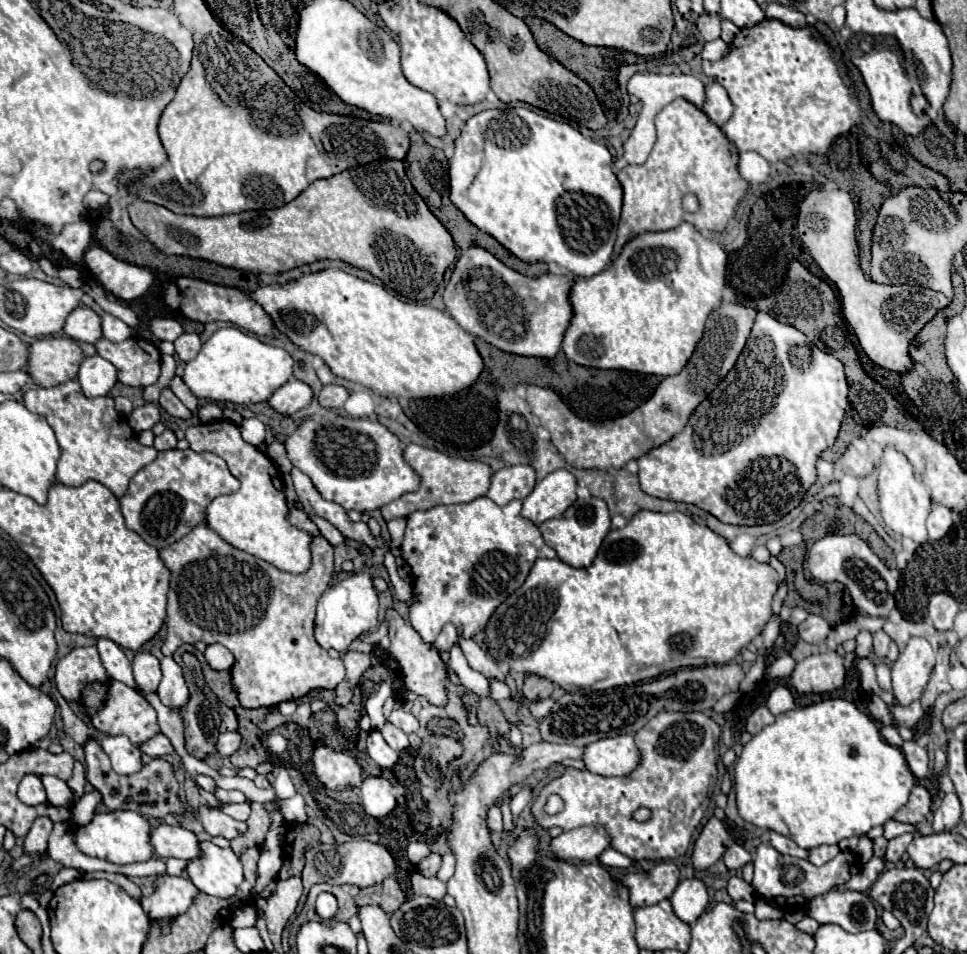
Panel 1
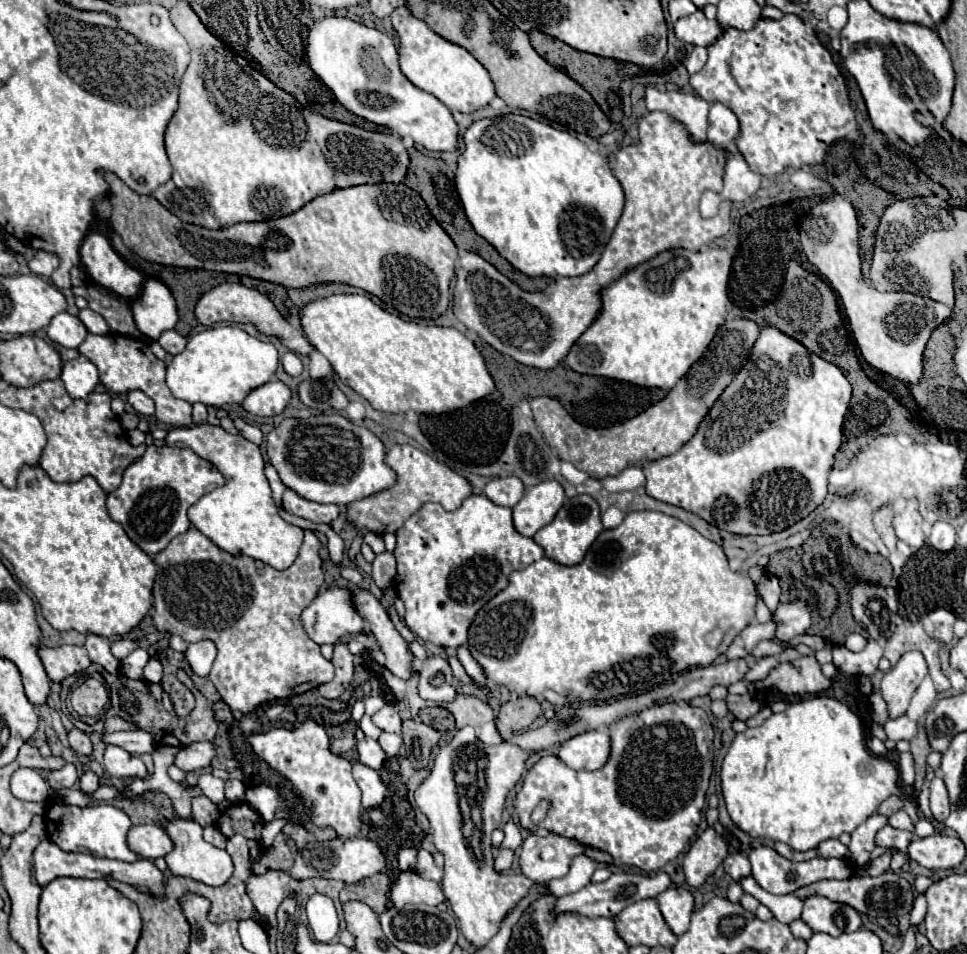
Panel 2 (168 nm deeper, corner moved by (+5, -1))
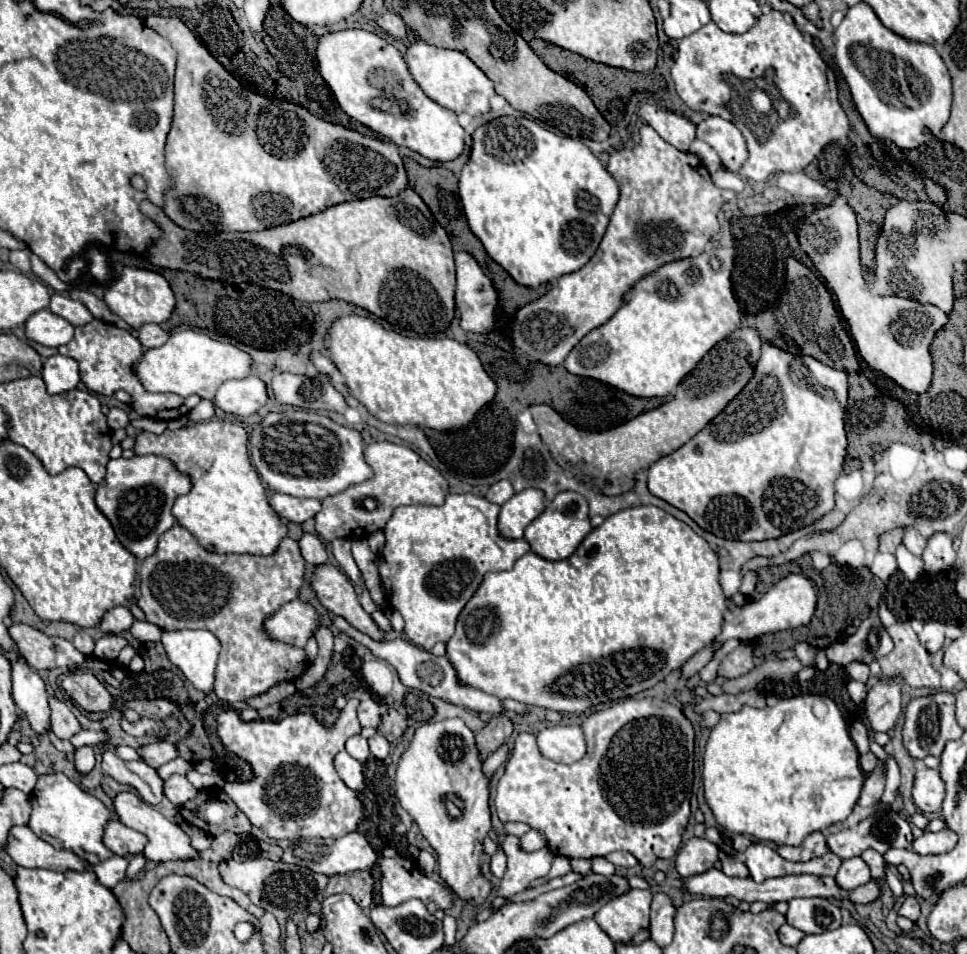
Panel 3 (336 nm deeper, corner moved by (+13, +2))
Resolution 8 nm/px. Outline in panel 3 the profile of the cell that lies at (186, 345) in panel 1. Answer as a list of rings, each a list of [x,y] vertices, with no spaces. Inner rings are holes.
[[[143,324],[137,328],[137,334],[139,334],[139,342],[145,350],[165,344],[169,338],[169,334],[165,330],[161,330],[159,324]]]

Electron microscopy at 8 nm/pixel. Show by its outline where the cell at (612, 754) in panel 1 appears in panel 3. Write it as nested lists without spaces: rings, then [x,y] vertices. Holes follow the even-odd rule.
[[[551,726],[537,734],[537,746],[541,754],[553,762],[573,764],[585,756],[585,738],[581,726]]]

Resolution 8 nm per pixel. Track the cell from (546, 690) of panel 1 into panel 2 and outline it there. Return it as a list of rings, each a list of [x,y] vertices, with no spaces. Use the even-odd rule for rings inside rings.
[[[511,697],[501,705],[497,717],[497,729],[505,741],[509,741],[521,729],[533,725],[533,721],[541,715],[541,705],[535,697]]]

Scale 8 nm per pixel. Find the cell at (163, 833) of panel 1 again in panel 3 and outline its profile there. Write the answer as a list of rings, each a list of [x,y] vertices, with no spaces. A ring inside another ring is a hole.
[[[111,820],[107,824],[107,828],[105,828],[103,844],[113,854],[119,854],[119,856],[129,858],[129,856],[135,856],[135,854],[141,854],[143,852],[145,844],[147,844],[147,838],[141,832],[135,832],[133,828],[127,828],[119,820]]]

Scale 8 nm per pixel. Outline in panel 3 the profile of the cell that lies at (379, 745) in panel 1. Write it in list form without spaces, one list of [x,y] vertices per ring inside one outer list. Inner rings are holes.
[[[361,734],[351,736],[351,738],[345,742],[345,750],[347,750],[355,760],[359,760],[359,762],[365,762],[365,760],[371,756],[369,746],[367,746],[367,740],[365,740]]]

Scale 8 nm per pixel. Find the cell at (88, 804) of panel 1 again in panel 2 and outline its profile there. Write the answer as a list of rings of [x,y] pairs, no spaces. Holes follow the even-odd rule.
[[[85,773],[81,779],[79,779],[79,787],[81,787],[81,791],[83,793],[87,793],[87,795],[93,795],[95,793],[95,789],[99,789],[99,779],[97,779],[97,775],[95,773]]]

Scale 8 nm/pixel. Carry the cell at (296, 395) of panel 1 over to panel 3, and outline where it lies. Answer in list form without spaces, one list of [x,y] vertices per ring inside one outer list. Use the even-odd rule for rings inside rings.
[[[247,376],[241,380],[227,380],[219,386],[213,404],[227,414],[251,416],[267,402],[267,388],[257,376]]]

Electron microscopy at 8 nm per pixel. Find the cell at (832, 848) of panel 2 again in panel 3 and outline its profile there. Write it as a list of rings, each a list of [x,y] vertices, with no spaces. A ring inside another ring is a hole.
[[[877,808],[871,816],[867,816],[865,820],[861,820],[859,824],[845,828],[837,834],[831,834],[827,838],[829,850],[833,854],[837,854],[839,858],[853,858],[853,856],[861,856],[867,848],[877,850],[879,854],[885,854],[889,848],[909,848],[913,842],[913,832],[909,822],[895,810],[889,808]]]

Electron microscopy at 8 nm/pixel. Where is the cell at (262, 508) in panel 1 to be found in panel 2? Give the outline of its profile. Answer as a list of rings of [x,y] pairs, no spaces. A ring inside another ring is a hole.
[[[189,425],[171,429],[167,435],[169,447],[187,447],[199,457],[209,459],[227,479],[227,485],[203,495],[191,509],[191,523],[209,537],[219,549],[231,555],[247,555],[259,559],[273,569],[287,569],[295,563],[303,543],[303,529],[289,525],[281,519],[271,497],[269,481],[263,473],[265,461],[261,449],[247,441],[243,435],[229,435],[219,425]]]

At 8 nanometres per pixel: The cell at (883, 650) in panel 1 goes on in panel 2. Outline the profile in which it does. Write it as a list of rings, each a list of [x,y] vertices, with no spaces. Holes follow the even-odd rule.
[[[869,641],[861,653],[841,649],[841,667],[839,667],[839,647],[833,647],[833,663],[839,671],[847,675],[871,675],[877,669],[879,659],[883,657],[883,647],[877,641]]]

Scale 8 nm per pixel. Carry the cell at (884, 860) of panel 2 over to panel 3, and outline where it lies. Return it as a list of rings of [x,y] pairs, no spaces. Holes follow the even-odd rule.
[[[849,858],[849,860],[843,860],[837,876],[835,876],[835,882],[839,888],[843,890],[853,890],[857,886],[863,886],[871,880],[871,874],[869,874],[869,866],[861,860],[861,858]]]

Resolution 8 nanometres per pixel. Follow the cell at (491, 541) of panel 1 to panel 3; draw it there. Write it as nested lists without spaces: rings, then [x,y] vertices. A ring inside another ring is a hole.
[[[449,494],[443,506],[399,506],[385,526],[385,548],[377,560],[381,580],[385,584],[385,598],[391,608],[399,610],[405,620],[403,634],[405,638],[429,650],[437,642],[447,642],[455,632],[455,622],[467,600],[479,588],[483,576],[487,572],[503,572],[511,570],[513,564],[529,552],[529,544],[525,540],[509,540],[503,538],[497,530],[499,506],[489,502],[483,496],[475,494]]]

